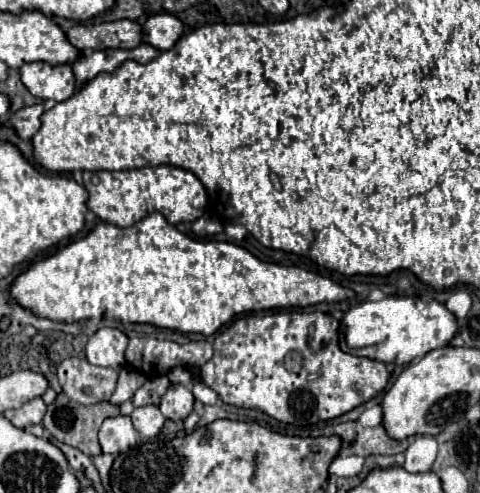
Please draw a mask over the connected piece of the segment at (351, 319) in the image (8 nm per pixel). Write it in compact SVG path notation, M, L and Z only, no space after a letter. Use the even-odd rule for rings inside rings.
M386 296L379 302L361 302L343 314L341 324L343 352L397 366L407 366L415 358L443 348L457 334L455 316L441 302L421 302L409 296Z

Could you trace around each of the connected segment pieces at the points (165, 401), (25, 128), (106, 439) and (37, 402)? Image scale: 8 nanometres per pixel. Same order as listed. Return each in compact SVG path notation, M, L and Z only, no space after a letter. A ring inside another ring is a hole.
M171 384L161 398L161 414L169 420L185 420L193 412L193 394L187 386L183 384Z
M43 104L27 106L27 108L21 108L15 114L9 114L5 124L13 126L23 140L31 140L33 134L37 134L37 130L41 128L41 114L43 112L45 112Z
M115 416L107 418L99 430L99 444L105 454L115 454L131 448L139 440L137 430L129 416Z
M33 398L17 410L7 410L3 416L17 428L29 428L29 426L35 426L35 424L41 424L45 410L47 410L45 402L41 398Z

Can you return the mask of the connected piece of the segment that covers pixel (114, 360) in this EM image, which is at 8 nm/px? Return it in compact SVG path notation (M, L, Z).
M101 328L87 342L87 360L95 366L109 366L113 370L121 370L125 364L123 352L127 348L129 338L117 328Z

